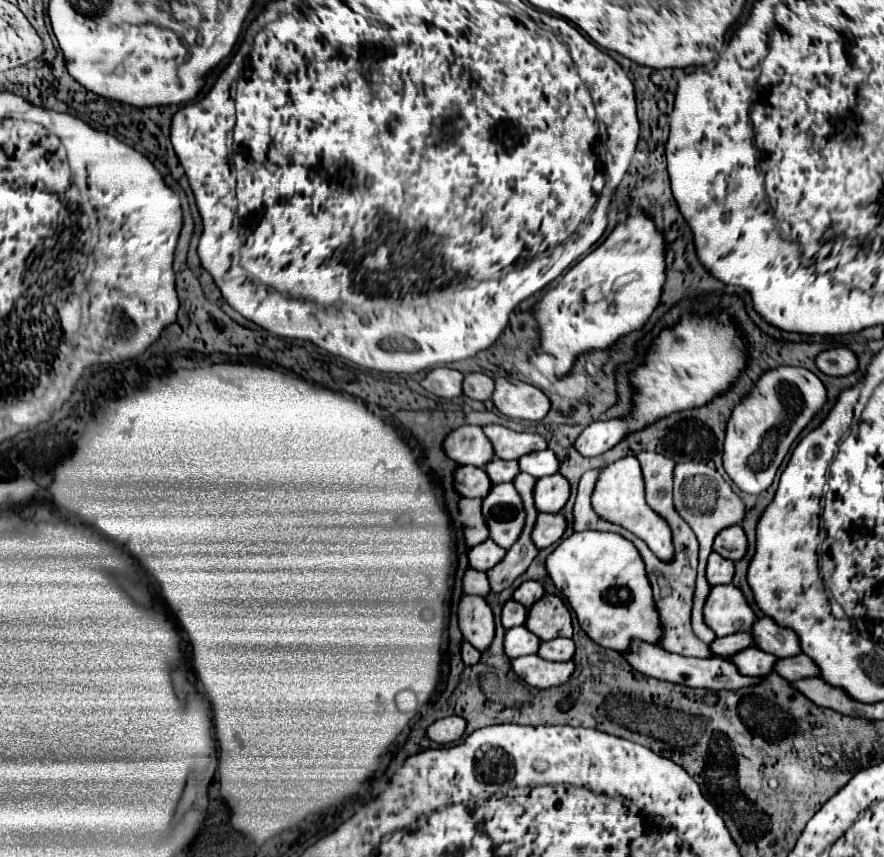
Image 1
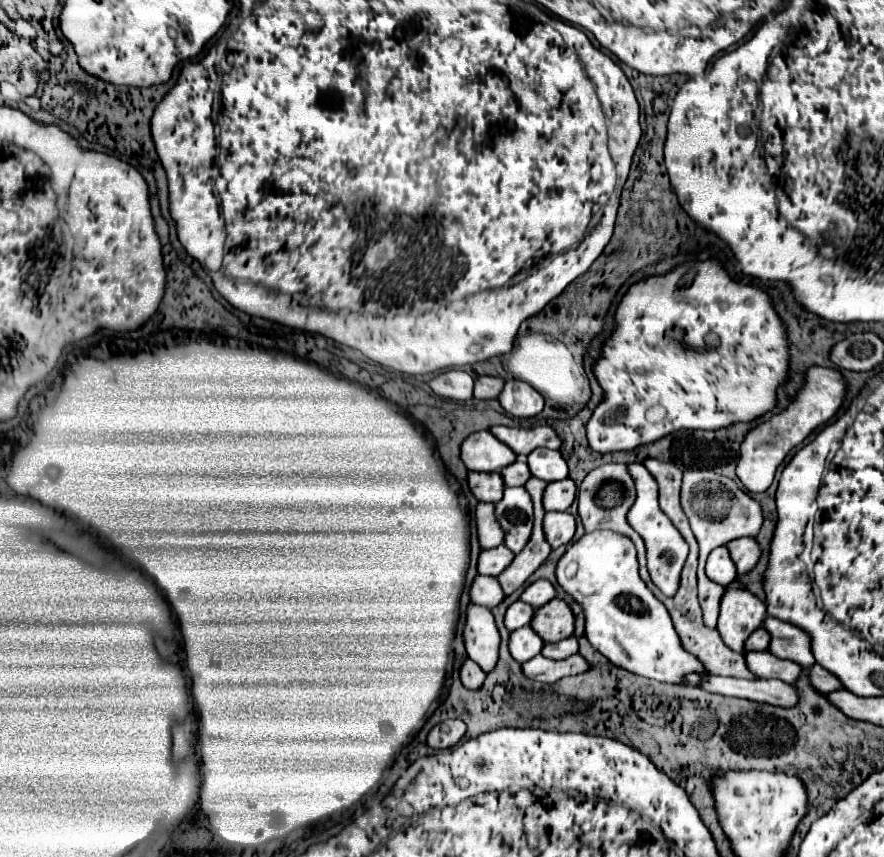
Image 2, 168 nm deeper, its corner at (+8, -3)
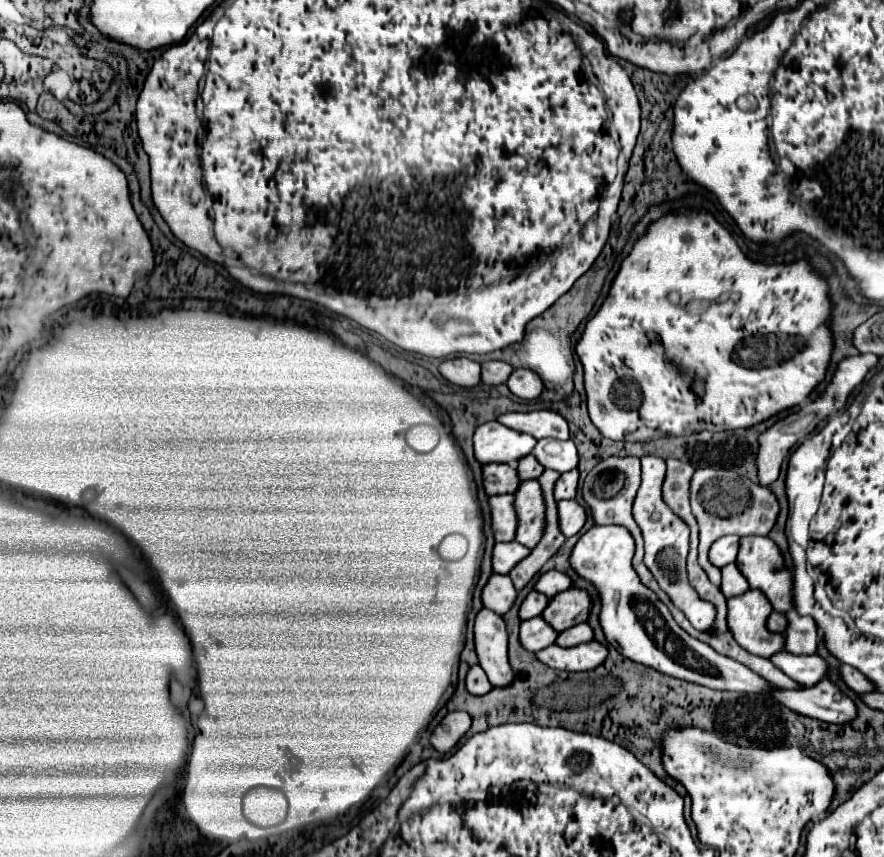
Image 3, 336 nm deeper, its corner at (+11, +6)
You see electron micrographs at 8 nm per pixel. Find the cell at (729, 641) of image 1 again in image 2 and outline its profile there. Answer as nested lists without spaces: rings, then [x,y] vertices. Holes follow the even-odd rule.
[[[758,628],[756,632],[752,632],[752,636],[748,636],[748,640],[744,642],[744,648],[746,648],[746,652],[748,650],[766,650],[768,642],[770,642],[768,632],[764,628]]]

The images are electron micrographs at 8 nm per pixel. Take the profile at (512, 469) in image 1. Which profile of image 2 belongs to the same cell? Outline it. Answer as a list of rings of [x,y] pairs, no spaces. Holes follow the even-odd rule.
[[[516,460],[516,462],[508,464],[508,468],[502,468],[500,474],[504,476],[506,486],[524,486],[526,480],[530,478],[530,470],[524,460]]]

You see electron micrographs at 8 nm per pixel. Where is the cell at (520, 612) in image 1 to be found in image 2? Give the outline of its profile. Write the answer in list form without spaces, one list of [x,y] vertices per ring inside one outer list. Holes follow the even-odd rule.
[[[518,600],[518,602],[514,602],[514,604],[508,606],[506,616],[504,616],[504,624],[506,624],[506,628],[512,632],[512,630],[516,630],[516,628],[522,628],[522,626],[530,624],[532,616],[534,616],[534,608]]]

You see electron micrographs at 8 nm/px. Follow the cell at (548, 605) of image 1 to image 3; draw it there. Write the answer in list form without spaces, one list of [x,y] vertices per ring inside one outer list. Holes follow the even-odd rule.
[[[567,589],[555,595],[541,617],[557,631],[565,631],[573,625],[579,625],[589,619],[591,613],[591,597],[583,589]]]

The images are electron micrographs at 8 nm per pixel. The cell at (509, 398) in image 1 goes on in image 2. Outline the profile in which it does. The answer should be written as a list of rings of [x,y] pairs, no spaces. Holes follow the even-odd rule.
[[[506,380],[498,402],[506,414],[516,418],[532,418],[544,408],[542,394],[522,380]]]

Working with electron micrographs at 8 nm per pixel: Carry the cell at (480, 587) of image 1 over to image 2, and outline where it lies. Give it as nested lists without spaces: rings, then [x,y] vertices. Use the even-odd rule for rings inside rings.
[[[476,576],[474,578],[474,582],[470,586],[470,600],[474,604],[494,608],[502,602],[502,598],[504,598],[504,592],[496,578],[492,578],[492,576]]]

